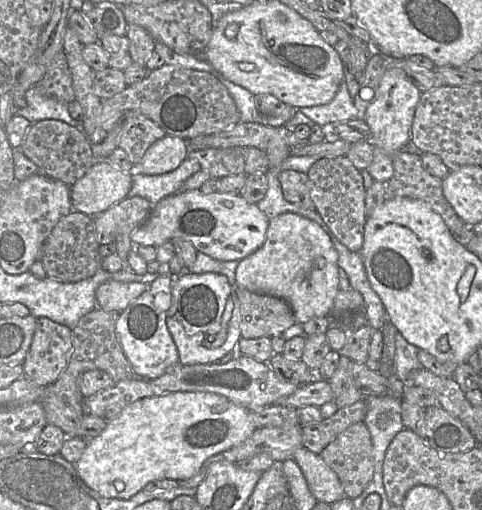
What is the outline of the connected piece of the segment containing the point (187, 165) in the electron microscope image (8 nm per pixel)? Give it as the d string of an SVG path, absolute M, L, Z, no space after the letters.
M193 158L185 159L175 170L159 174L132 174L132 186L127 197L142 197L152 205L163 198L180 191L185 181L201 170L199 161Z

